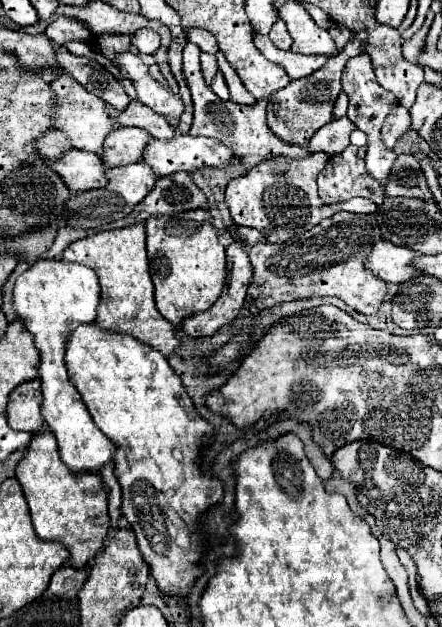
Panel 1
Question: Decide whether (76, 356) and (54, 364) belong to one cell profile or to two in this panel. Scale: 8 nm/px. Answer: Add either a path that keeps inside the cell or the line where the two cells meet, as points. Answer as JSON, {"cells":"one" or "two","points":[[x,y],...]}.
{"cells":"two","points":[[95,323],[79,325],[69,335],[69,340],[66,344],[65,361],[70,373],[70,380],[81,394],[95,425],[102,432]]}

